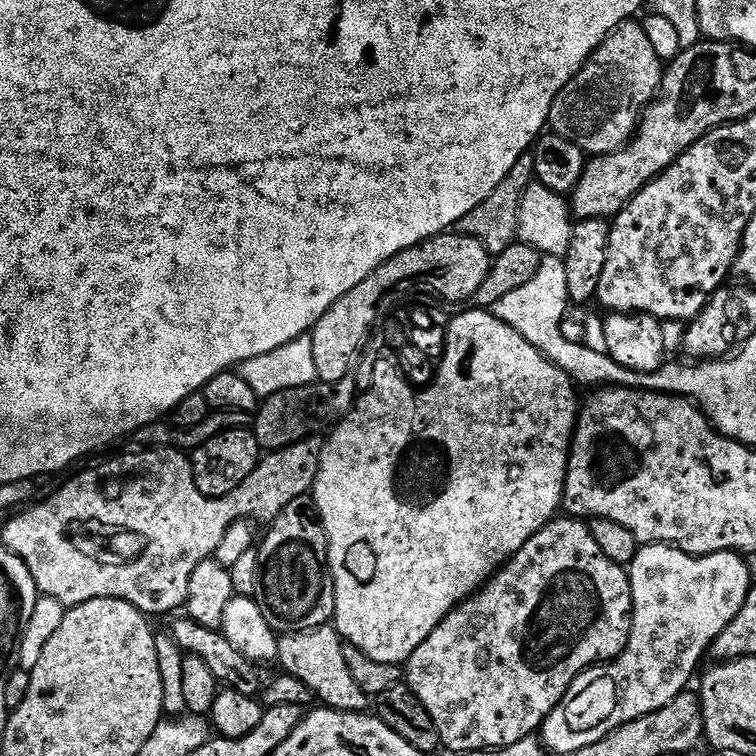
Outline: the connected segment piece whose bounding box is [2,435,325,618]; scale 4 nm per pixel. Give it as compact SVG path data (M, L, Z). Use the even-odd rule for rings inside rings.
M315 435L315 436L312 436L312 437L311 437L311 438L309 438L309 440L303 440L303 441L302 441L302 442L298 442L298 443L297 443L297 444L291 444L291 445L290 445L290 446L286 446L286 447L285 447L285 448L279 448L279 449L278 449L278 450L277 450L277 451L276 451L276 452L268 452L268 453L267 453L267 455L265 455L265 456L264 456L264 457L263 457L263 459L261 459L261 462L260 462L260 465L258 465L258 466L257 466L257 467L256 467L256 469L255 469L255 470L253 470L253 471L252 471L252 473L251 473L251 474L250 474L250 478L246 478L246 482L242 482L242 486L238 486L238 487L237 487L237 488L235 488L235 490L233 490L233 492L231 492L231 494L230 494L230 495L228 495L228 496L222 496L222 497L219 497L219 498L213 498L213 497L210 497L210 496L207 496L207 495L206 495L206 494L202 494L202 493L201 493L201 492L200 492L200 491L199 491L199 490L198 490L198 486L197 486L197 485L196 485L196 483L195 483L195 482L194 482L194 474L193 474L193 473L192 473L192 462L191 462L191 459L189 459L189 457L188 457L188 456L187 456L187 455L185 455L185 453L184 453L184 452L183 452L183 451L180 451L180 450L177 450L177 449L176 449L176 448L175 448L175 447L172 447L172 446L169 446L169 448L168 448L168 449L166 449L166 450L165 450L165 452L162 452L162 450L152 450L152 464L144 464L144 460L143 460L143 459L141 459L141 460L135 460L135 458L134 458L134 457L133 457L133 456L132 456L132 455L129 455L129 456L128 456L128 457L127 457L127 459L125 459L125 464L112 464L112 465L110 465L110 466L109 466L109 468L108 468L108 472L96 472L96 473L92 473L92 472L84 472L84 473L82 473L82 474L81 474L81 476L76 476L76 477L74 477L74 478L73 478L73 480L68 480L68 481L66 481L66 482L65 482L65 484L64 484L64 485L62 485L62 486L61 486L61 488L60 488L60 489L58 489L58 490L57 490L57 492L56 492L56 493L54 493L54 494L53 494L53 496L52 496L52 497L50 497L50 498L49 498L49 500L44 500L44 501L42 501L42 502L41 502L41 504L38 504L38 503L39 503L39 502L36 502L36 503L33 503L33 504L32 504L32 505L31 505L31 506L28 506L28 507L25 507L25 508L24 508L24 509L23 509L23 510L20 510L20 511L17 511L17 512L16 512L16 513L15 513L15 515L16 515L16 514L17 514L17 516L16 516L16 517L14 517L14 518L13 518L13 520L12 520L12 521L10 521L10 522L9 522L9 524L8 524L8 525L6 525L6 526L5 526L5 528L4 528L4 540L2 540L2 544L3 544L3 547L5 547L5 548L8 548L8 549L9 549L9 550L11 550L11 551L12 551L12 552L13 552L13 553L14 553L14 555L15 555L15 556L16 556L16 557L17 557L17 558L18 558L18 559L20 559L20 560L21 560L21 561L22 561L22 563L24 563L24 565L25 565L25 566L26 566L26 570L30 570L30 574L31 574L31 575L32 575L32 577L33 577L33 578L34 578L34 582L35 582L35 583L36 583L36 591L37 591L37 593L40 593L40 594L43 594L43 595L45 595L45 596L49 596L49 597L50 597L50 598L54 598L54 599L55 599L55 600L57 600L57 601L58 601L58 602L62 602L62 603L63 603L63 604L64 604L64 605L65 605L65 606L75 606L75 605L77 605L77 604L85 604L85 603L86 603L86 602L90 602L90 601L91 601L91 600L97 600L97 599L98 599L98 598L114 598L114 599L115 599L115 600L125 600L125 601L126 601L126 602L130 602L130 603L131 603L131 604L133 604L133 606L135 606L135 607L136 607L136 608L137 608L137 610L139 610L139 612L142 612L142 613L144 613L144 615L145 615L145 616L147 616L147 617L149 617L149 618L155 618L155 616L164 616L164 615L166 615L166 614L167 614L167 612L176 612L176 611L178 611L178 610L179 610L179 608L180 608L180 611L181 611L181 609L183 609L183 608L184 608L184 607L185 607L185 605L187 605L187 603L188 603L188 587L189 587L189 586L190 586L190 574L194 574L194 569L196 569L196 568L197 568L197 566L199 566L199 565L200 565L200 563L202 563L202 562L203 562L203 561L204 561L204 560L211 560L211 559L213 559L213 557L215 557L215 554L216 554L216 547L217 547L217 546L218 546L218 542L222 542L222 538L223 538L223 537L224 537L224 535L225 535L225 534L226 534L226 530L230 530L230 526L231 526L231 525L232 525L232 524L233 524L233 523L234 523L234 522L235 522L235 521L236 521L236 520L238 520L238 519L241 519L241 518L251 518L251 519L252 519L252 520L253 520L253 521L256 521L256 522L261 522L261 521L260 521L260 520L265 520L265 522L271 522L271 521L273 521L273 520L275 520L275 519L276 519L276 517L277 517L277 516L280 516L280 515L281 515L281 514L282 514L282 513L283 513L283 512L284 512L284 511L285 511L285 510L286 510L286 506L290 506L290 502L294 502L294 498L298 498L298 497L299 497L299 496L307 496L307 495L309 495L309 493L311 493L311 492L312 492L312 491L313 491L313 488L314 488L314 485L315 485L315 483L316 483L316 479L317 479L317 478L318 478L318 466L319 466L319 465L320 465L320 459L321 459L321 458L322 458L322 454L323 454L323 453L324 453L324 446L325 446L325 441L324 441L324 440L323 440L323 439L321 439L321 440L320 440L320 439L321 439L321 437L320 437L320 436L319 436L319 435ZM136 468L140 468L140 476L144 476L144 468L148 468L148 476L152 476L152 480L144 480L144 484L140 484L140 480L136 480ZM140 488L148 488L148 492L152 492L152 496L156 496L156 524L152 524L152 528L140 528L140 524L120 524L120 525L119 525L119 526L117 526L117 527L116 527L116 528L112 528L112 524L116 524L116 520L124 520L124 512L128 512L128 516L132 516L132 512L136 512L136 500L140 500L140 496L136 496L136 492L140 492ZM180 516L188 516L188 532L184 532L184 528L180 528L180 524L176 524L176 520L180 520ZM120 539L124 539L124 540L126 540L126 541L128 541L128 542L130 542L130 541L132 541L132 540L134 540L134 541L135 541L135 542L136 542L136 548L135 548L135 549L134 549L134 550L132 550L132 549L130 549L130 548L128 548L128 544L127 544L127 542L126 542L126 541L124 541L124 540L120 540ZM112 540L120 540L120 541L118 541L118 542L117 542L117 544L116 544L116 546L117 546L117 548L115 548L115 546L114 546L114 545L112 545Z

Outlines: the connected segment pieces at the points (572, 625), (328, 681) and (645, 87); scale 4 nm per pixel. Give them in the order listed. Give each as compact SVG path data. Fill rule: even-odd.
M580 518L553 519L534 538L518 550L512 559L497 571L496 575L483 588L472 593L468 599L456 606L451 614L439 624L436 629L414 650L414 654L406 661L406 683L414 694L430 710L430 718L434 718L434 726L438 726L441 745L452 752L470 754L474 750L487 748L505 748L522 738L533 735L543 725L544 719L562 702L566 690L575 682L586 669L611 662L622 654L632 629L632 581L625 565L610 562L602 550L598 550L598 542L594 542L591 527Z
M331 623L301 632L285 632L277 642L276 660L287 675L302 682L323 707L333 708L336 712L364 712L367 704L369 707L370 698L362 686L354 682L346 666L346 657L342 655L344 645L345 641Z
M630 19L619 24L584 65L574 80L554 98L547 127L574 142L589 157L605 156L624 147L638 131L648 105L660 91L664 68L646 38L643 23Z

